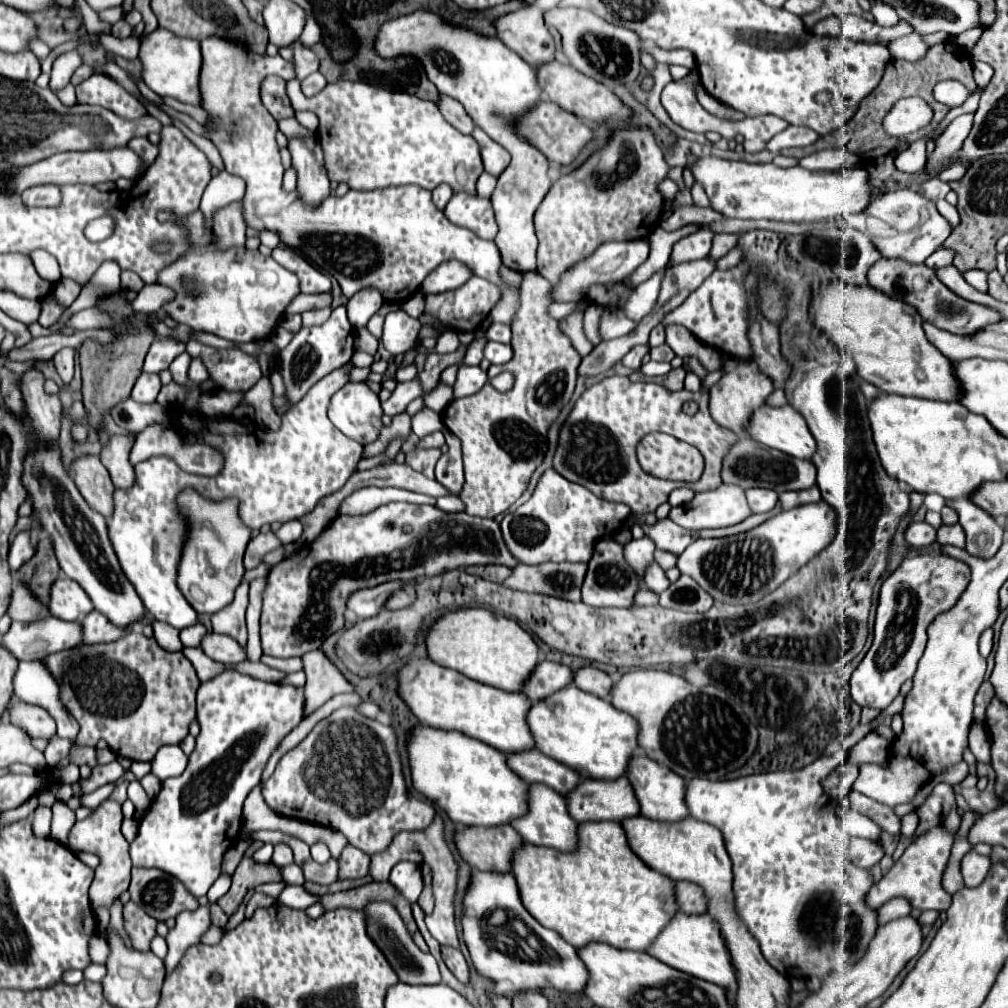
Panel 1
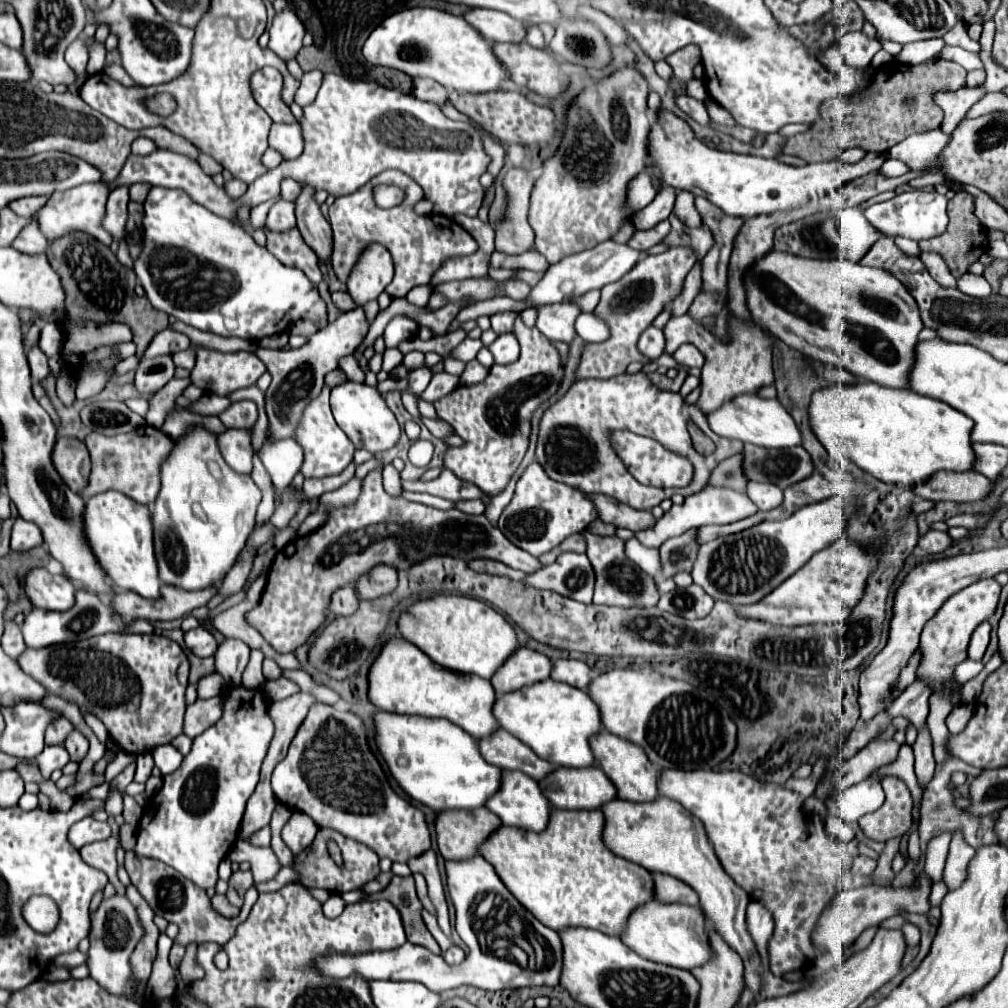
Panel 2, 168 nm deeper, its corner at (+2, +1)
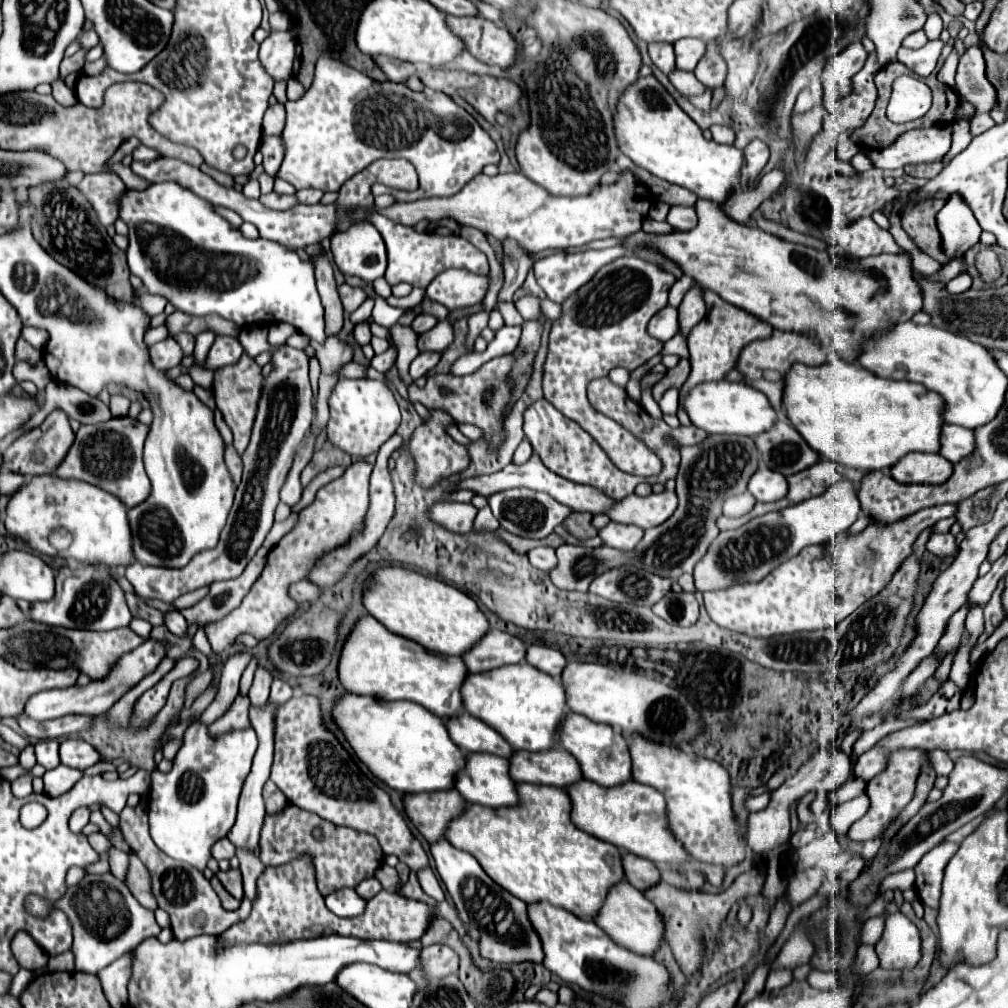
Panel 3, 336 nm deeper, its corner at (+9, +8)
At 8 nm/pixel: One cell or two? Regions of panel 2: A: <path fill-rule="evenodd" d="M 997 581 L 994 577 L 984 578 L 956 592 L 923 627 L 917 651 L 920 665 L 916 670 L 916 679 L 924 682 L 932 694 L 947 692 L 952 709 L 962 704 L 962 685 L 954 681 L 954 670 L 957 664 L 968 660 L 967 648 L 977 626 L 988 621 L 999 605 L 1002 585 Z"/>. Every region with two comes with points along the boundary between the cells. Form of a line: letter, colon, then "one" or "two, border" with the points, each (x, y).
A: one

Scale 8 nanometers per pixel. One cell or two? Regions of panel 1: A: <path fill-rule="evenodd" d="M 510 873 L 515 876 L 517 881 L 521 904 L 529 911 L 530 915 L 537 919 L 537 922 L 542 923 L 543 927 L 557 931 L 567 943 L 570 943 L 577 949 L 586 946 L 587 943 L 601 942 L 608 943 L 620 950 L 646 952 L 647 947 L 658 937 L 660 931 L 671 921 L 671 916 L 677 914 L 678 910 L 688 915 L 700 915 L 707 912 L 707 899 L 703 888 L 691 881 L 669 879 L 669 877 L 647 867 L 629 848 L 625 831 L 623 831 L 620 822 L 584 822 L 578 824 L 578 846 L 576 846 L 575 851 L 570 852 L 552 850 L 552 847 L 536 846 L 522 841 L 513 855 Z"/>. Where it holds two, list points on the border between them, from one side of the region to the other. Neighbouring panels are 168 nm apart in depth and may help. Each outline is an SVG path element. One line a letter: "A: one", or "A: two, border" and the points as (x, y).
A: two, border (673, 880), (674, 899), (678, 909)

